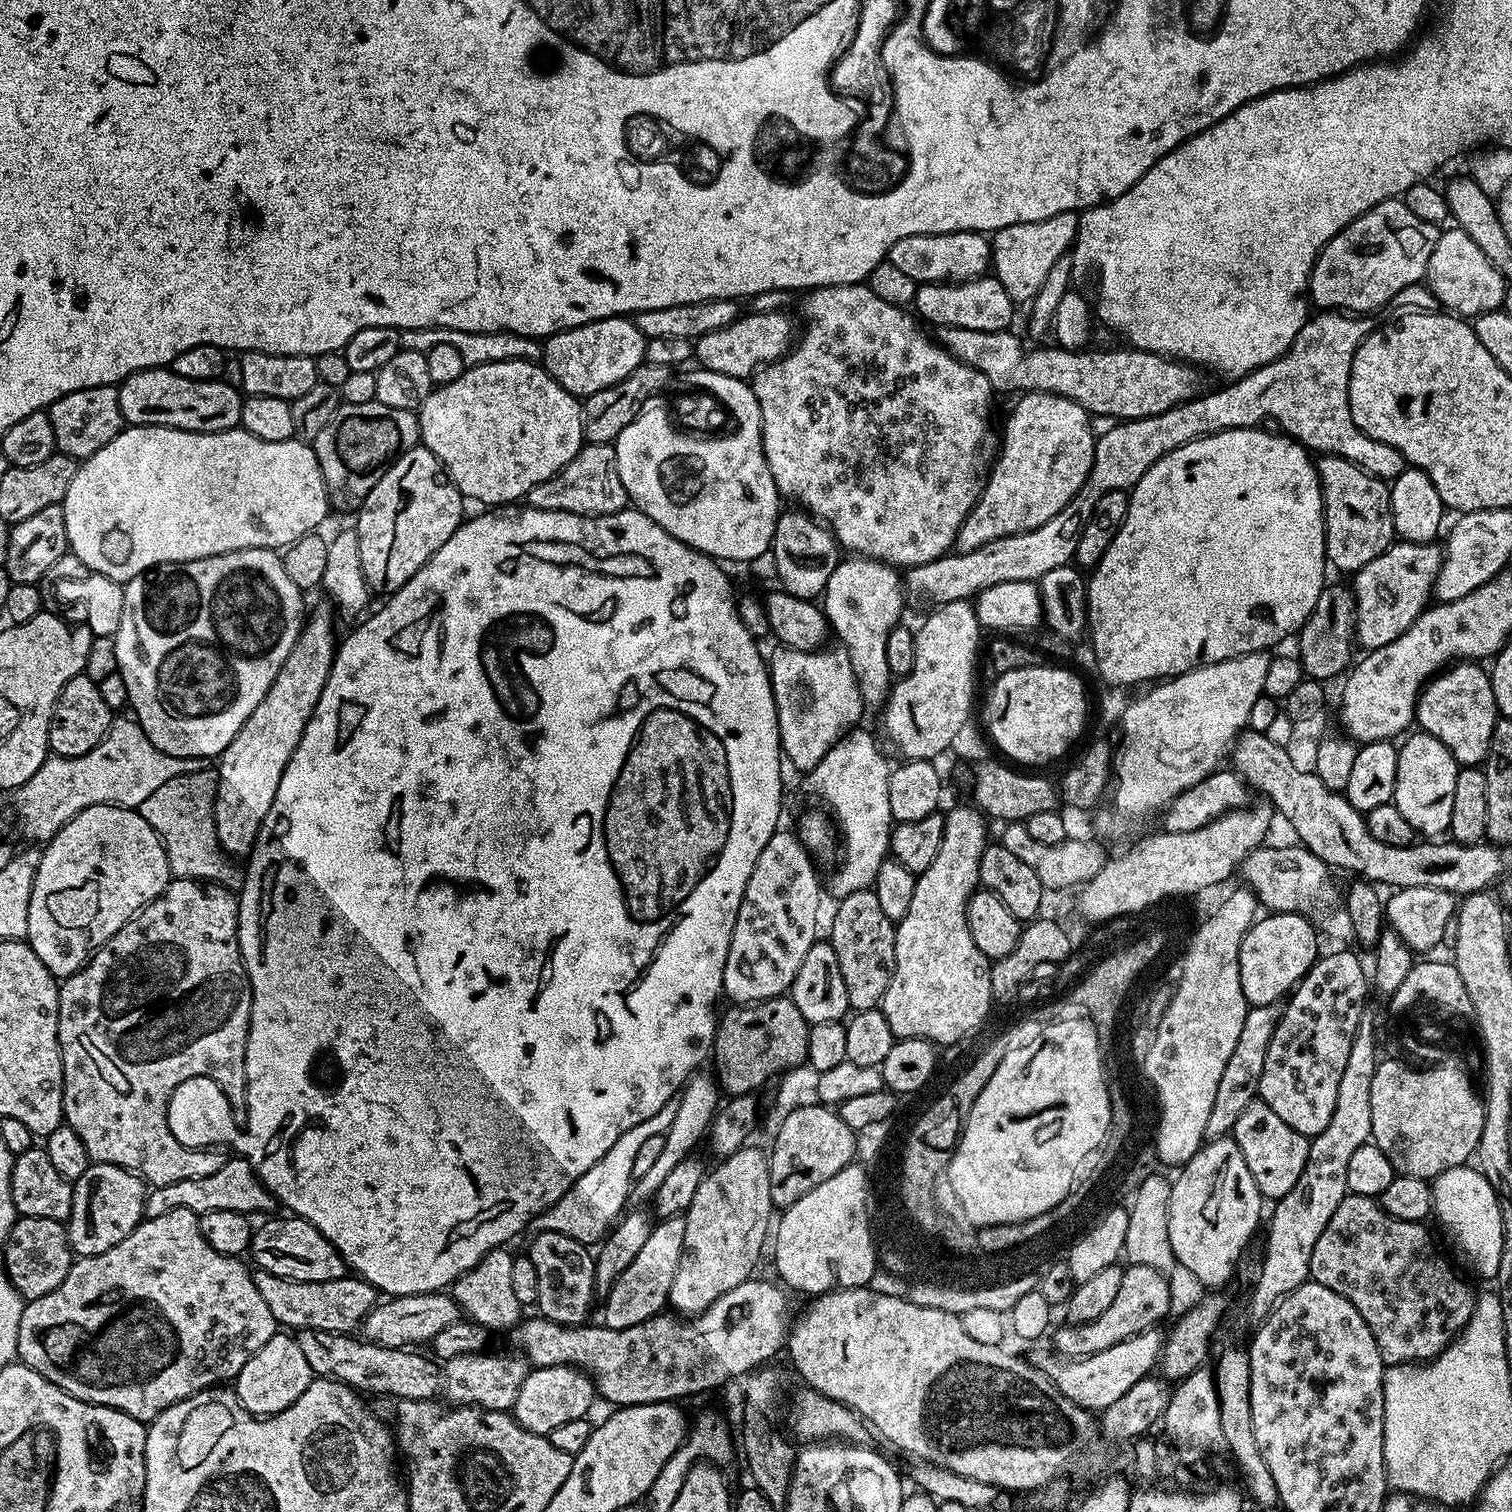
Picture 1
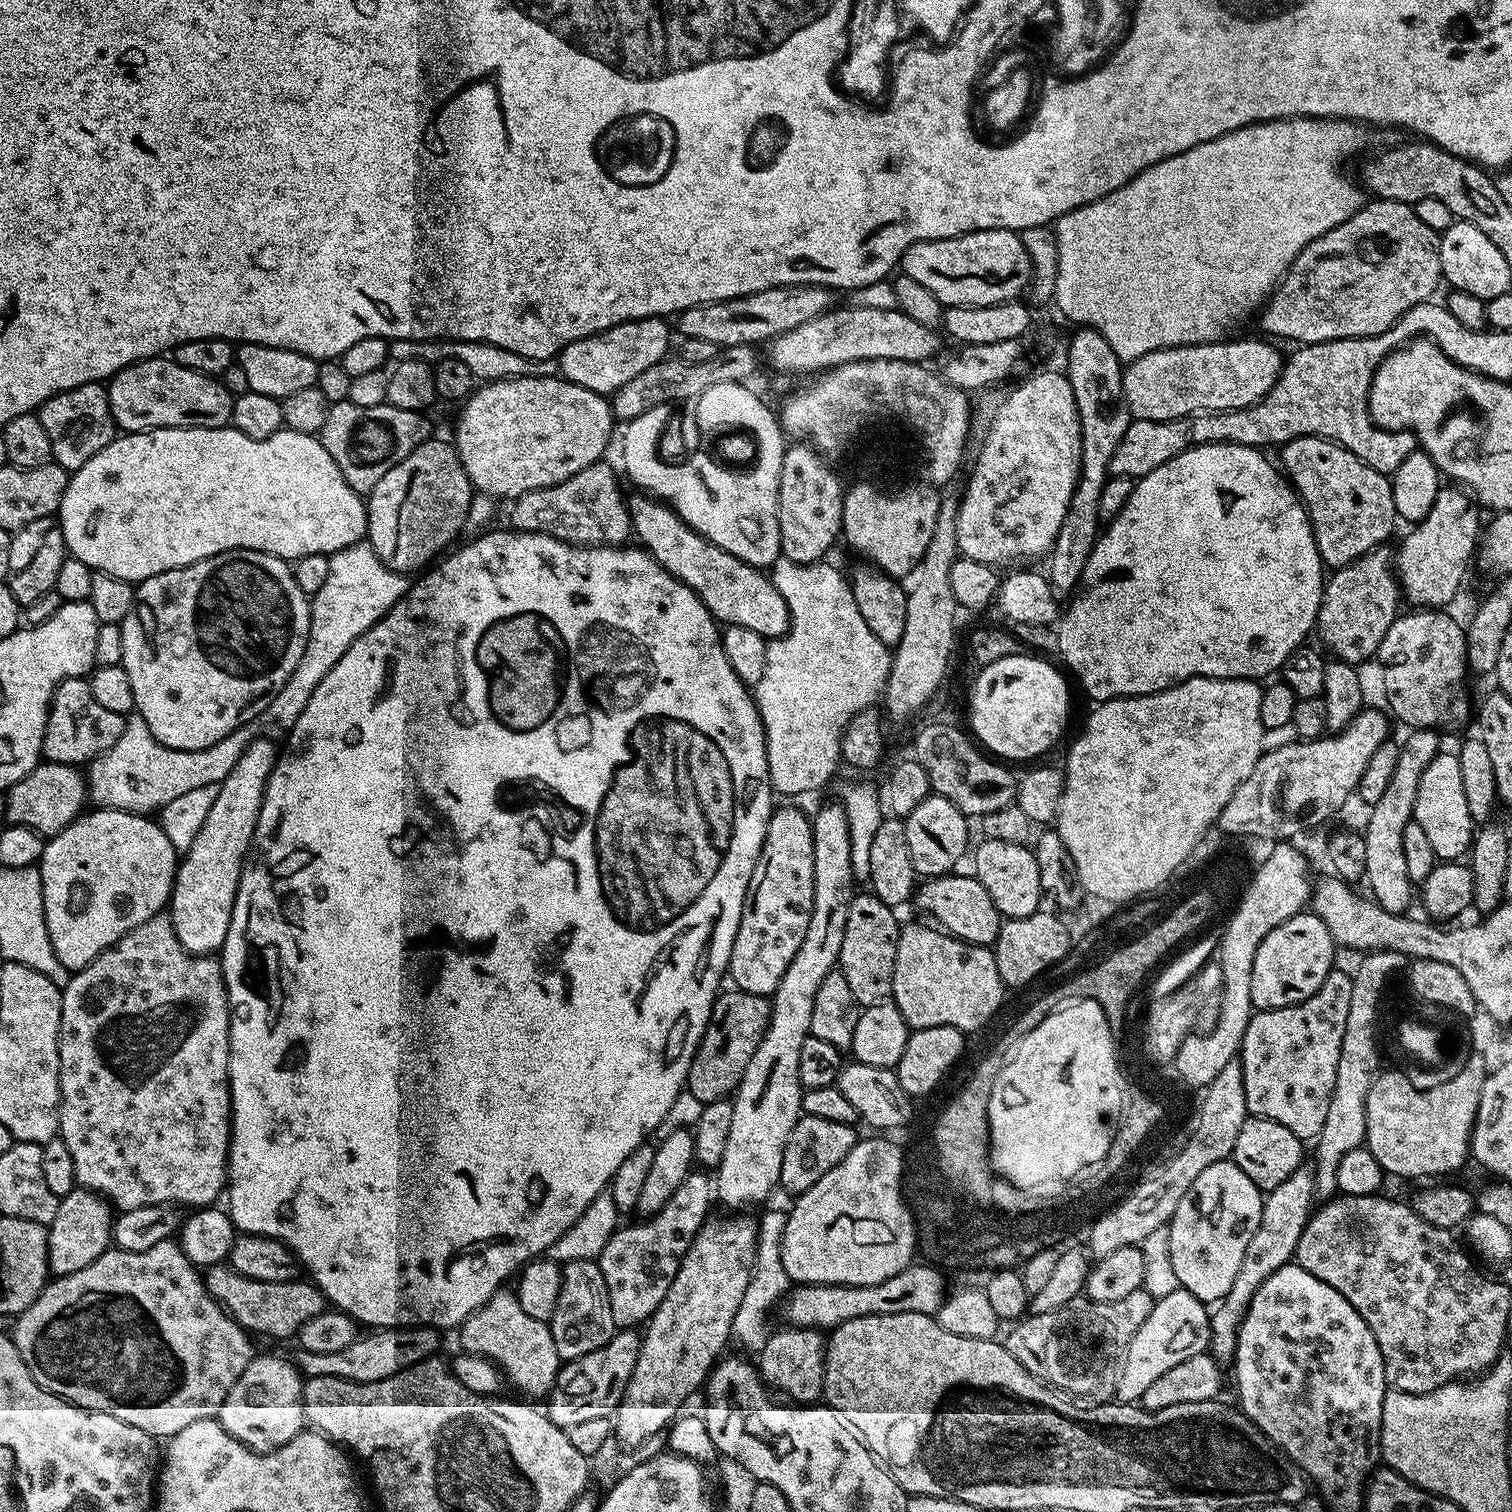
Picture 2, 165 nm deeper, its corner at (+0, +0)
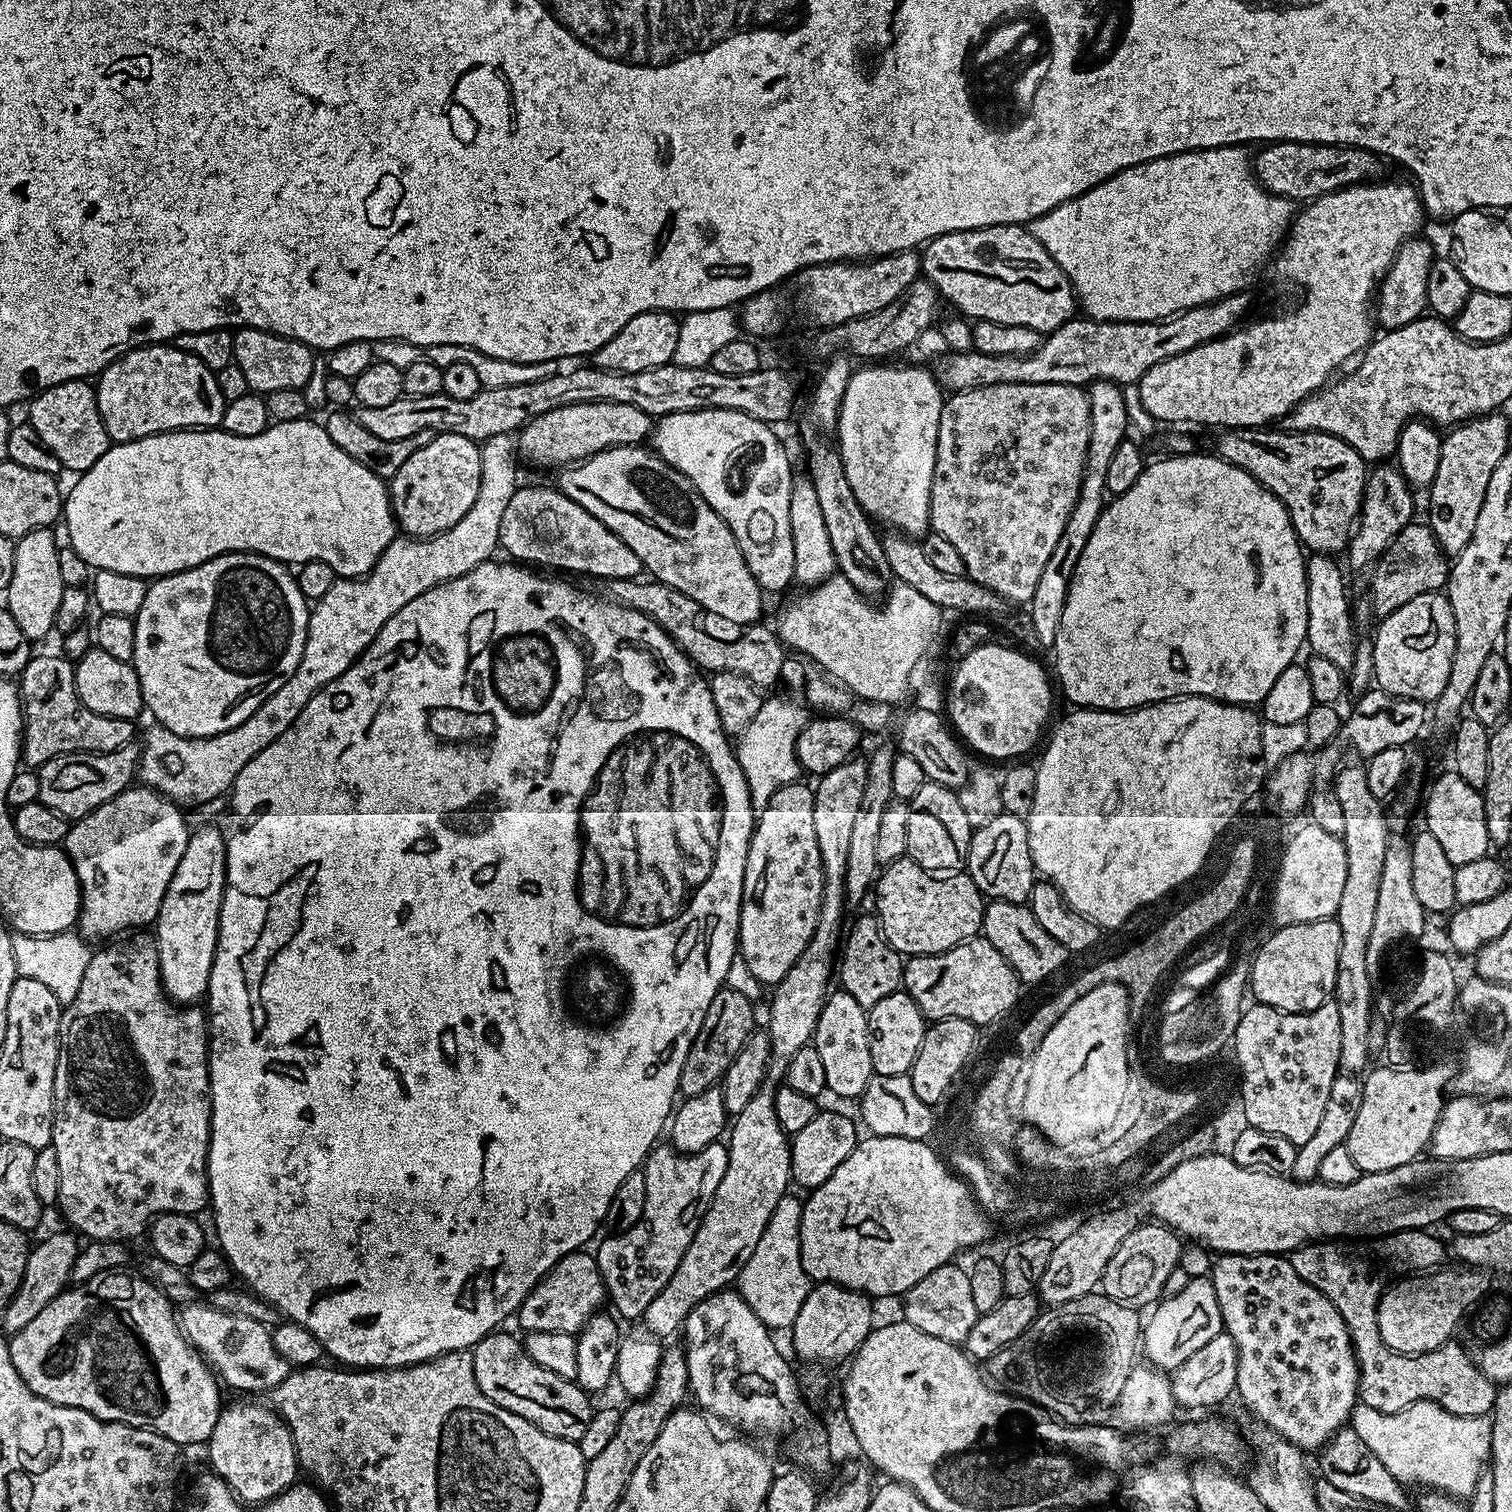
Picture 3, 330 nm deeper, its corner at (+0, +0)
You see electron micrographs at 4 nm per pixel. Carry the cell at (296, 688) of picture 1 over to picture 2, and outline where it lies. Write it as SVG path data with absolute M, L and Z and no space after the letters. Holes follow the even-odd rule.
M257 738L246 746L242 758L234 764L234 770L226 774L220 783L221 790L218 798L210 807L206 820L195 835L190 846L182 854L176 869L176 880L172 883L172 899L170 901L170 915L174 934L184 949L193 956L210 956L219 953L226 942L226 934L230 930L232 907L236 901L236 891L240 885L240 875L244 873L244 865L250 856L254 830L258 826L258 814L262 810L266 782L274 770L278 759L278 748L268 740Z

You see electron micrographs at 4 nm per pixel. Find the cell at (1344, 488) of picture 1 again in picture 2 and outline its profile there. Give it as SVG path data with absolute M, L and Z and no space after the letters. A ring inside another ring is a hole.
M1303 436L1294 438L1289 444L1279 449L1282 471L1296 490L1297 496L1304 503L1308 512L1308 521L1312 524L1312 533L1320 551L1320 559L1329 569L1345 568L1368 552L1389 543L1392 531L1398 525L1392 482L1378 470L1366 466L1350 450L1332 440L1324 440L1320 436Z

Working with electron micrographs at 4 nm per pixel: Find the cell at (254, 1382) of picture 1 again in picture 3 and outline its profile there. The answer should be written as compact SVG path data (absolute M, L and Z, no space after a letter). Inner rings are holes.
M232 1404L221 1411L206 1441L211 1471L228 1483L237 1500L248 1506L264 1504L297 1483L296 1447L290 1430L271 1407Z

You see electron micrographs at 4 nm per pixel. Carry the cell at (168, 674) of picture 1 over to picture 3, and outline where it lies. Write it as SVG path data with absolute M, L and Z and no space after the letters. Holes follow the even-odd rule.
M224 552L221 556L215 556L212 560L188 568L185 572L175 572L153 579L148 585L142 606L134 617L134 654L130 661L142 686L144 707L149 713L152 711L151 719L179 736L217 736L246 722L246 718L250 718L250 714L254 714L254 710L258 710L262 702L266 702L266 698L282 690L285 682L298 670L300 659L304 657L304 643L308 641L309 611L309 601L305 600L298 590L295 575L279 560L271 560L270 557L260 556L256 552ZM255 688L256 696L244 696Z

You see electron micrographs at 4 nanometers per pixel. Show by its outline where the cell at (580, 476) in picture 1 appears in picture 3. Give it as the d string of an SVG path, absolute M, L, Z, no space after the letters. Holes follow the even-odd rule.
M559 487L520 488L512 493L505 512L502 513L499 547L509 552L516 562L549 564L552 568L569 568L572 572L593 572L596 576L616 578L623 568L641 567L637 558L594 514L574 502Z

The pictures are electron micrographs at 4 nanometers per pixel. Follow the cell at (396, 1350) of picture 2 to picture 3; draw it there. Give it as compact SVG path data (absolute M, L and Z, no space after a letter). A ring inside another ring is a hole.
M208 1302L200 1303L186 1304L179 1309L180 1331L216 1373L225 1389L237 1388L240 1392L268 1394L274 1386L278 1386L278 1382L288 1377L290 1366L286 1358L282 1358L282 1354L274 1350L269 1325L237 1312L223 1312L221 1308L214 1308Z

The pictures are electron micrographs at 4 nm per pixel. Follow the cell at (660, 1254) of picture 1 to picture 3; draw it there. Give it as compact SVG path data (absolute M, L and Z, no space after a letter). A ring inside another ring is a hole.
M720 1142L687 1154L681 1154L671 1146L660 1147L653 1147L642 1165L646 1180L646 1206L642 1210L642 1218L630 1230L605 1235L600 1249L595 1249L594 1252L604 1279L607 1299L610 1304L612 1300L613 1306L628 1320L635 1316L636 1319L643 1317L646 1306L650 1306L650 1302L658 1298L666 1282L670 1282L674 1270L678 1270L678 1262L682 1262L682 1254L686 1254L690 1242L694 1242L694 1234L712 1205L718 1182L722 1182L728 1165L727 1147Z

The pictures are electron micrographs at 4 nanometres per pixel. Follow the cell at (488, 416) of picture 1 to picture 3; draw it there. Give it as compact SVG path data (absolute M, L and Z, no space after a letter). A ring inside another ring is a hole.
M586 402L585 404L567 404L561 408L554 408L549 412L543 412L541 416L536 416L528 424L525 424L523 428L519 429L518 437L520 436L520 452L528 460L533 460L536 464L564 464L560 466L572 466L581 460L588 459L589 456L593 456L595 452L605 452L607 448L627 448L629 446L640 446L645 443L651 437L654 431L653 417L648 416L642 410L638 410L638 406L626 406L625 404L619 404L618 402Z

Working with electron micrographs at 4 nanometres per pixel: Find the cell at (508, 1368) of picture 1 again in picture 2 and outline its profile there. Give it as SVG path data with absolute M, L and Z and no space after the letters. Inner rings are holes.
M501 1290L495 1292L487 1302L474 1314L464 1319L459 1325L460 1348L472 1352L476 1356L485 1356L492 1361L501 1373L520 1392L525 1392L525 1397L547 1397L562 1367L558 1349L554 1347L552 1332L547 1323L538 1318L530 1318L522 1306L518 1306L515 1291Z

